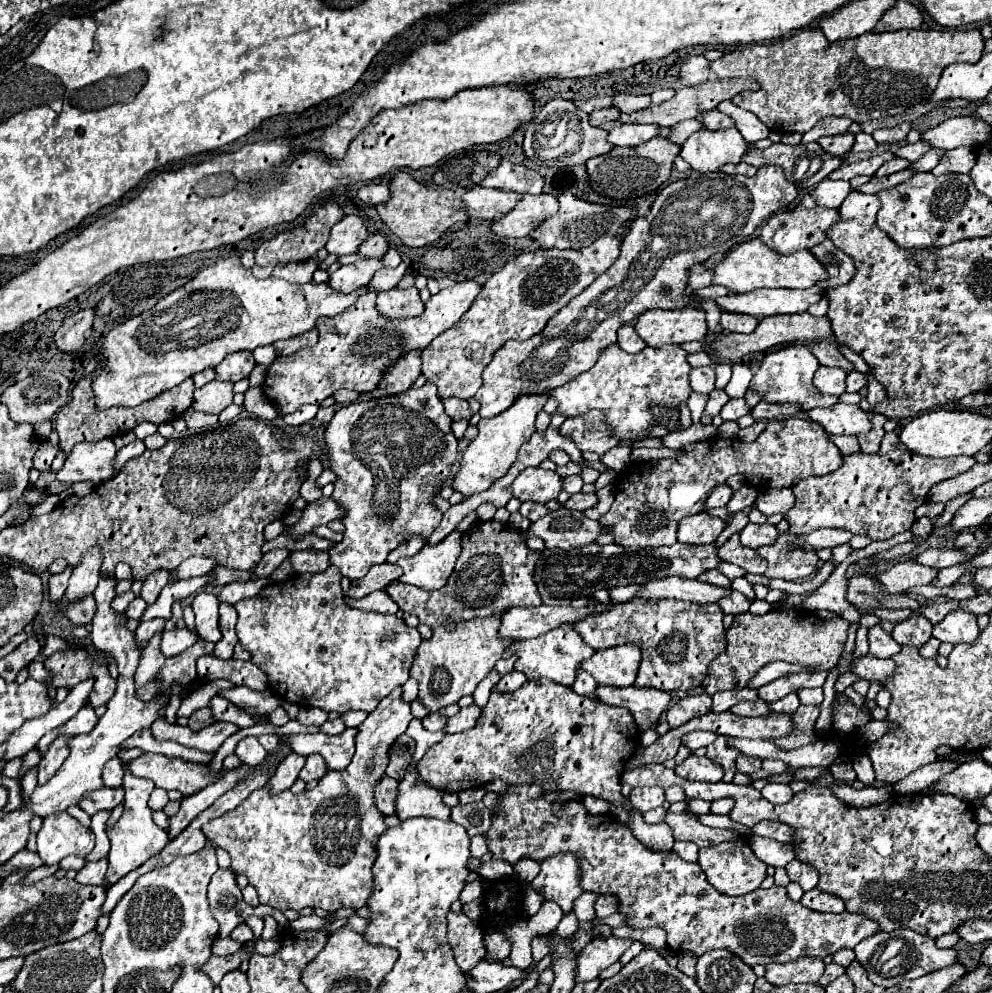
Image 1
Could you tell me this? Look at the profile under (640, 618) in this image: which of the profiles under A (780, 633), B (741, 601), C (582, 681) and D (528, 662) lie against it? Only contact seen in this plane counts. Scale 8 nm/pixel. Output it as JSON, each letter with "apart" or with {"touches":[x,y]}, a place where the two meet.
{"A":{"touches":[715,657]},"B":{"touches":[721,608]},"C":"apart","D":{"touches":[582,637]}}

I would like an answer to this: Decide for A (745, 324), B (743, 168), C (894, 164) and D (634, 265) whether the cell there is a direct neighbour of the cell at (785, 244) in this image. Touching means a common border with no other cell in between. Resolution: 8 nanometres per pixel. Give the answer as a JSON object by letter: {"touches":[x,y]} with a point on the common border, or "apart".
{"A":"apart","B":"apart","C":"apart","D":{"touches":[771,215]}}

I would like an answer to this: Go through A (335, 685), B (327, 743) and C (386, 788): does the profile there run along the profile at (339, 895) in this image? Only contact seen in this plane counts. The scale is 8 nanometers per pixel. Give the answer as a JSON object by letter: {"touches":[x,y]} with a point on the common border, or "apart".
{"A":{"touches":[385,696]},"B":{"touches":[351,757]},"C":{"touches":[374,800]}}

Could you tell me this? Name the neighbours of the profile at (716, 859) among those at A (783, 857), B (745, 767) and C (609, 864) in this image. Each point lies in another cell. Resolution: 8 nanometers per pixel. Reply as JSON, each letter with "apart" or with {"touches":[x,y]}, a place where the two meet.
{"A":{"touches":[755,853]},"B":"apart","C":{"touches":[718,890]}}

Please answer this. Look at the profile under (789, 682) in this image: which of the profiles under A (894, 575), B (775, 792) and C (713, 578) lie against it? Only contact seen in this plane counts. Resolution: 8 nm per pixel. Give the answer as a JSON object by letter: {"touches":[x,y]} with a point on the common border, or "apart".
{"A":"apart","B":"apart","C":"apart"}

